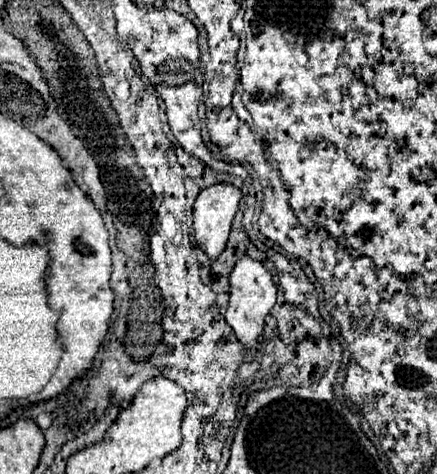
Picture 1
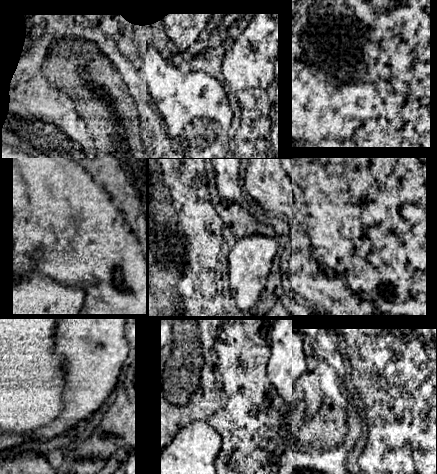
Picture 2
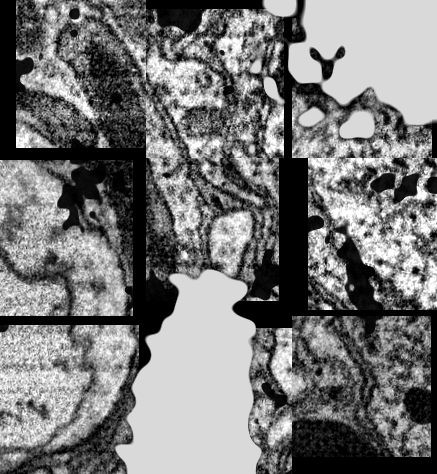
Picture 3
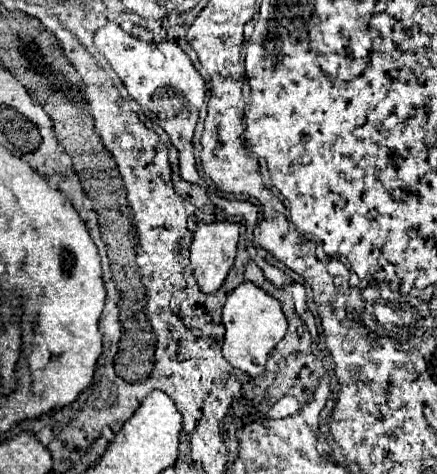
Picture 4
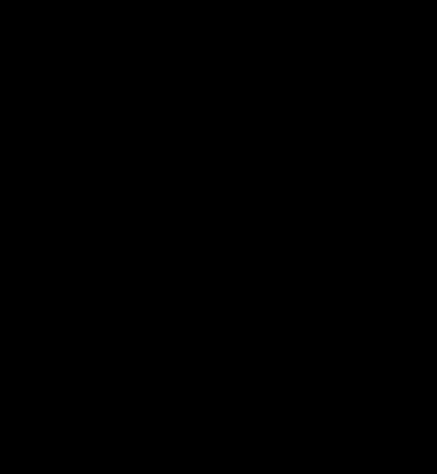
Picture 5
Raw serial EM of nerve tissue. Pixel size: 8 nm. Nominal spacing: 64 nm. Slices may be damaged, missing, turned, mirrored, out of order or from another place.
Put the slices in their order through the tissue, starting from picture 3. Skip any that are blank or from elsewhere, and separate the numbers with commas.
3, 1, 2, 4

